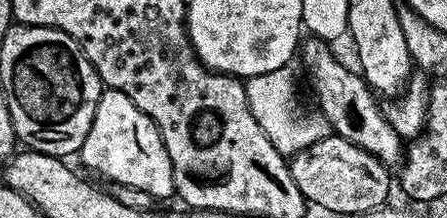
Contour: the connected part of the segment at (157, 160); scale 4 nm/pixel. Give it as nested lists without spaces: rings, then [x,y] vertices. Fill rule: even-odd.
[[[108,88],[101,93],[94,112],[94,124],[90,124],[90,132],[79,150],[78,158],[94,173],[108,178],[109,183],[140,188],[157,200],[173,197],[172,165],[162,136],[150,116],[142,113],[120,90]]]

